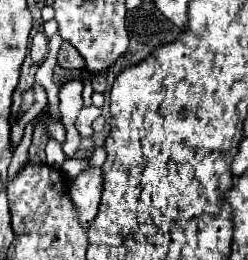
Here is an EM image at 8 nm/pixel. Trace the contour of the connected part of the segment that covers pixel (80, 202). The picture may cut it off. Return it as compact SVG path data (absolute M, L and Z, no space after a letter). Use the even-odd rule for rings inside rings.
M87 167L71 183L71 199L77 207L79 221L87 229L97 215L103 191L103 171L101 167Z

